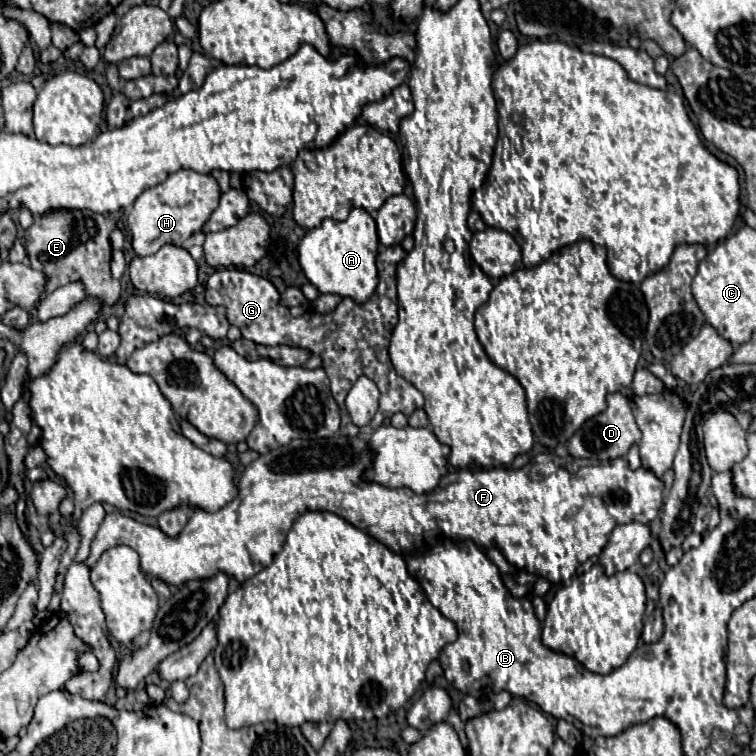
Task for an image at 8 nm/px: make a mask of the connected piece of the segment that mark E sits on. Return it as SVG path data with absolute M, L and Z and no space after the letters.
M52 209L44 217L34 217L34 223L24 231L24 245L32 269L44 271L48 277L46 293L72 281L82 281L88 295L100 297L106 305L118 303L120 281L110 275L110 233L114 229L116 221L112 217L88 209Z

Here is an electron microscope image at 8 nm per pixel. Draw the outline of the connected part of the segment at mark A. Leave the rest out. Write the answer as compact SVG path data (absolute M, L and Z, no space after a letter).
M352 209L348 219L324 219L320 227L310 229L298 247L298 259L304 275L320 293L336 293L364 303L376 289L376 251L378 251L376 221L364 209Z

